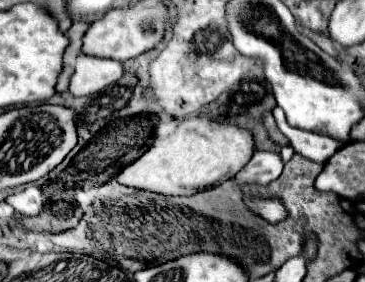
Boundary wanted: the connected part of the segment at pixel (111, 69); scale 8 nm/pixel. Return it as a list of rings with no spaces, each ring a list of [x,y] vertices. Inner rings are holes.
[[[79,55],[75,63],[75,73],[69,79],[69,93],[73,97],[85,97],[99,93],[107,85],[119,81],[123,75],[123,65],[111,59],[97,59]]]

